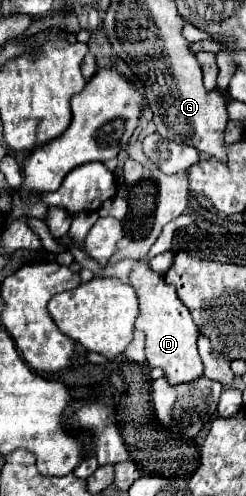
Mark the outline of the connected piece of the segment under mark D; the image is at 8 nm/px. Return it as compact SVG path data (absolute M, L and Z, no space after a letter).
M136 261L128 279L130 279L130 285L136 289L136 295L140 301L140 315L136 319L136 329L144 331L146 335L146 359L150 367L162 367L166 379L172 385L198 379L204 369L198 355L198 347L196 347L198 327L192 321L188 309L178 299L176 287L166 285L164 277L152 271L148 261Z

